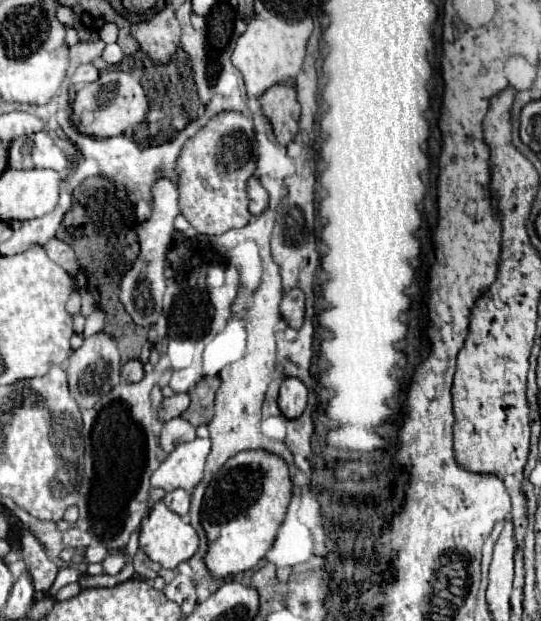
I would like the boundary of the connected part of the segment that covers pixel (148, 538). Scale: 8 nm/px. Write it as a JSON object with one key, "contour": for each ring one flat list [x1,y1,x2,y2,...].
{"contour":[[155,501,151,505,149,515,145,515,139,523,139,549,155,563,159,563,165,569,175,569,179,563,187,561,199,547,199,537,195,529,185,523,179,515,175,515,171,509,167,509,161,501]]}

